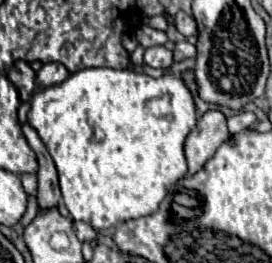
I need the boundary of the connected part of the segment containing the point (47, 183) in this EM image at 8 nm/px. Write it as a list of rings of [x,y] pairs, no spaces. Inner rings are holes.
[[[28,123],[22,125],[24,137],[28,139],[28,145],[36,151],[40,169],[38,169],[38,205],[40,207],[56,207],[58,199],[60,199],[60,187],[58,187],[58,175],[56,175],[56,167],[54,161],[46,149],[46,145],[42,143],[42,139],[38,137],[36,129],[30,127]]]

